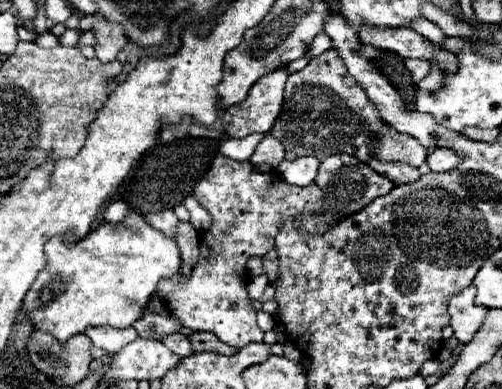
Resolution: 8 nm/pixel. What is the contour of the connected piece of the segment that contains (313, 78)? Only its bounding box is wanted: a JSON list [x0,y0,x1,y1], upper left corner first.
[271,51,427,167]

